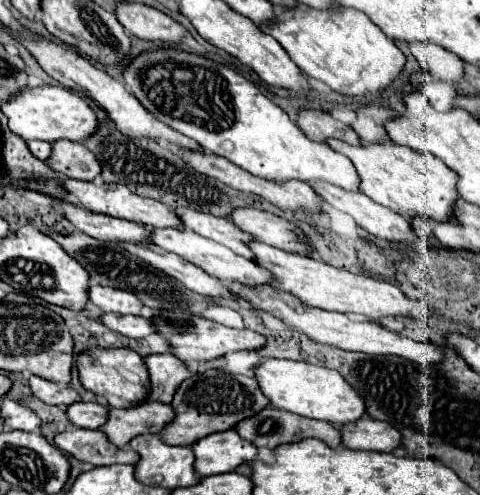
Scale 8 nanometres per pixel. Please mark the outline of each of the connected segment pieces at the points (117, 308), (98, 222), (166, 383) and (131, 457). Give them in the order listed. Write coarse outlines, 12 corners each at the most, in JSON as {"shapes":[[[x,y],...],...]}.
{"shapes":[[[90,287],[90,301],[104,313],[140,315],[136,295]],[[64,207],[68,221],[100,241],[154,243],[150,229]],[[172,353],[148,355],[152,401],[172,403],[194,375]],[[70,427],[56,435],[64,453],[92,465],[136,465],[98,429]]]}

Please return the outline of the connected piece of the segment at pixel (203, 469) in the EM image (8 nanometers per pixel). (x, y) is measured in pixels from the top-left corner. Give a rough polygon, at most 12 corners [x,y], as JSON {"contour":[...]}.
{"contour":[[234,429],[192,445],[196,473],[210,477],[254,461],[258,449]]}

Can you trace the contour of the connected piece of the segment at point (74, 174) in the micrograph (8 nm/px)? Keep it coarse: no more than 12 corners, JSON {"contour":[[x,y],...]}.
{"contour":[[60,141],[46,163],[56,173],[94,181],[100,163],[84,143]]}

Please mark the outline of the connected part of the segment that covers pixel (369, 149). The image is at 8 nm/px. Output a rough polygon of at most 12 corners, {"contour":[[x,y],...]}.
{"contour":[[394,141],[348,145],[360,191],[412,219],[452,217],[456,173]]}

